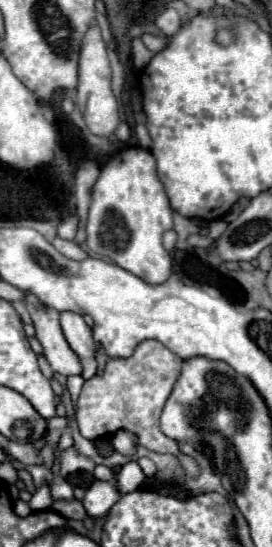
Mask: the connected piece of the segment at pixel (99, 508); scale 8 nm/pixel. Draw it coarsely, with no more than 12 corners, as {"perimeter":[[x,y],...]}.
{"perimeter":[[96,480],[82,504],[90,518],[102,518],[118,502],[112,482]]}

